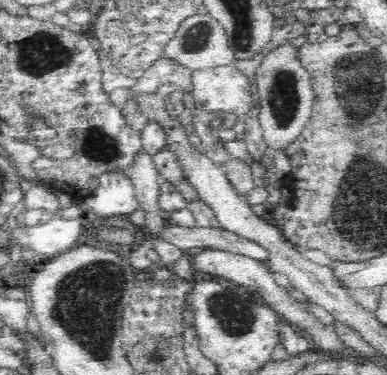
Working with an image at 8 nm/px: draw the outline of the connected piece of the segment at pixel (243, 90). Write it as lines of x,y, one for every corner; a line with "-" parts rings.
231,64
192,69
189,79
195,112
221,110
243,114
253,101
246,76

